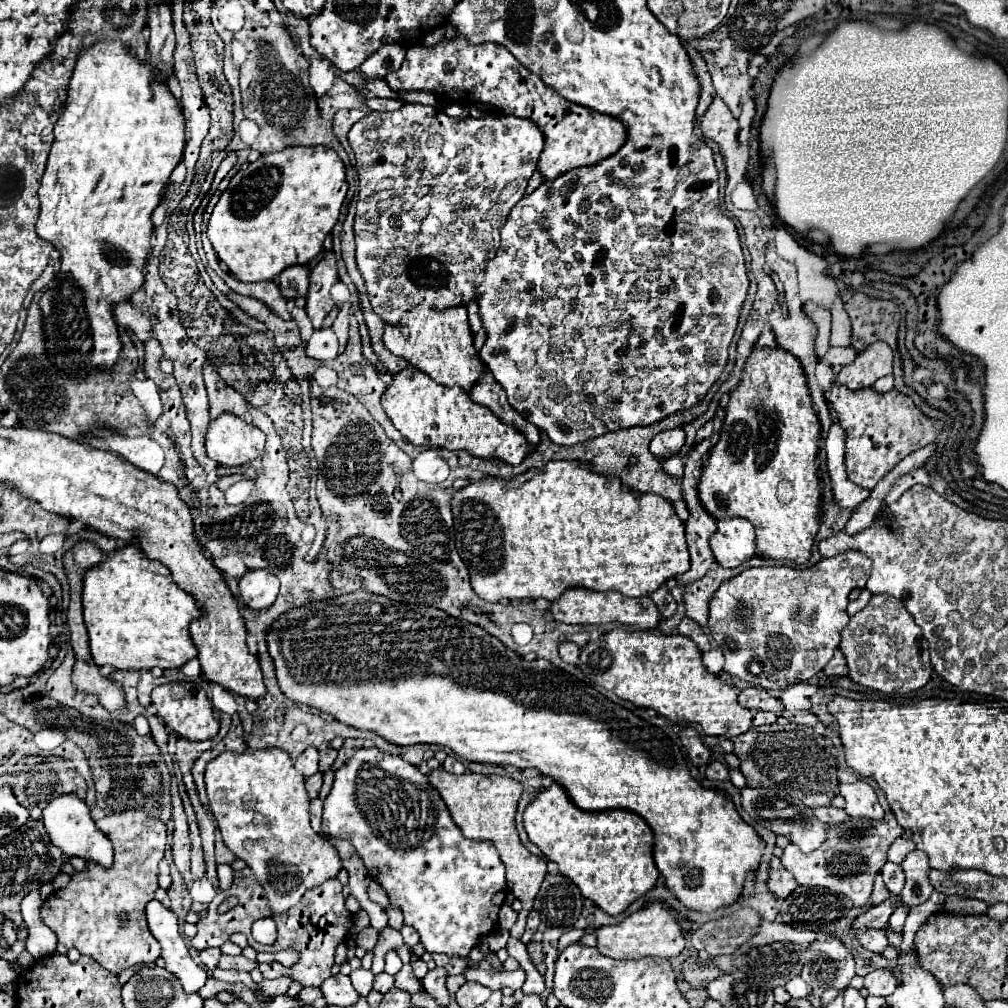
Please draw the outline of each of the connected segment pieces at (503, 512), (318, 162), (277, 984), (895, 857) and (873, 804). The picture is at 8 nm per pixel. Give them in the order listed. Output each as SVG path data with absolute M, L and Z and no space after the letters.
M551 460L543 468L533 468L517 478L505 480L501 476L485 476L481 480L469 482L465 488L457 490L451 500L453 508L453 522L455 522L455 540L457 540L457 552L461 560L465 562L469 576L471 576L471 586L473 590L487 602L501 602L501 600L535 600L535 598L547 598L557 600L559 594L569 588L569 586L583 586L589 590L597 592L621 592L625 596L637 598L655 592L665 580L675 578L677 574L683 574L689 570L689 552L687 552L687 542L685 542L685 528L679 516L675 514L673 506L669 500L657 496L657 494L641 494L637 490L629 490L627 486L621 484L621 478L617 476L603 476L593 470L589 462L579 462L579 460Z
M289 146L281 152L259 156L259 160L247 164L247 168L241 168L235 176L231 176L227 190L221 194L219 202L211 212L207 236L219 260L229 268L229 272L237 280L273 280L287 266L307 264L323 250L323 240L339 218L345 194L345 166L335 150L325 146Z
M277 978L277 980L263 980L259 982L259 990L263 992L263 1000L267 1000L267 996L279 996L279 994L285 994L289 990L293 980L289 978Z
M897 838L897 842L893 842L893 844L889 846L889 850L887 850L887 860L899 864L899 862L901 862L909 852L913 852L913 850L915 850L915 846L913 846L911 840Z
M857 780L853 784L841 782L839 794L845 798L845 812L849 816L865 816L871 820L879 820L885 814L877 802L875 790L863 780Z

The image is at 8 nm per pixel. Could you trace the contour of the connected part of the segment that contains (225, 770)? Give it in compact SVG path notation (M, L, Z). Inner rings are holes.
M263 748L255 752L223 752L213 758L205 768L205 786L209 808L217 820L225 846L253 870L255 878L261 882L269 910L273 914L281 914L295 906L301 896L313 888L323 884L329 878L339 874L341 858L331 842L317 832L313 832L309 824L309 796L305 792L305 778L295 770L293 760L281 748Z

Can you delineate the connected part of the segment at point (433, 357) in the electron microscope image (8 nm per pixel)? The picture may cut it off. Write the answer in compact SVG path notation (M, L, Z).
M423 304L415 306L407 312L407 320L385 324L383 342L389 352L405 358L411 366L423 370L443 386L461 386L469 392L485 370L473 348L473 334L467 322L465 306L449 306L445 310L435 310Z

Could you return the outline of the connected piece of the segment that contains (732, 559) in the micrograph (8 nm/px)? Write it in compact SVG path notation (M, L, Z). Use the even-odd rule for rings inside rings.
M719 518L717 530L709 538L715 560L725 568L739 566L745 558L755 556L753 524L745 518Z

